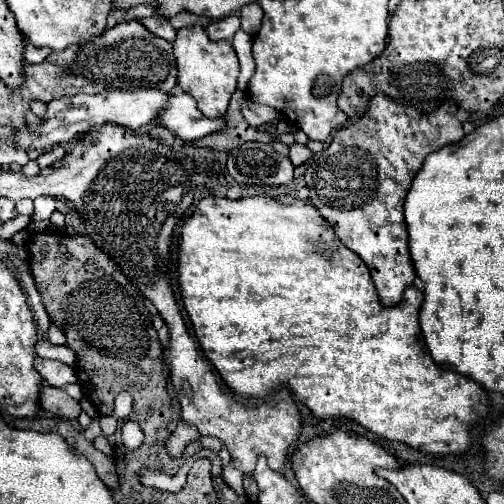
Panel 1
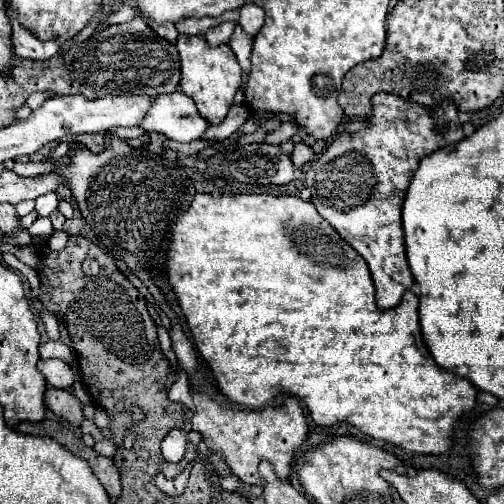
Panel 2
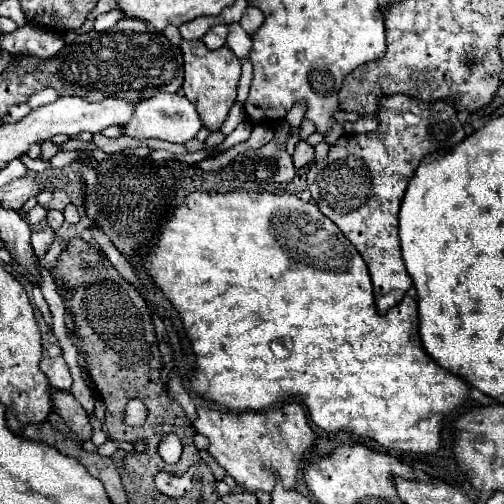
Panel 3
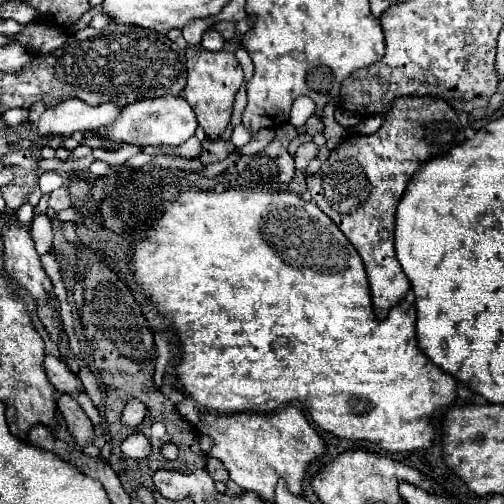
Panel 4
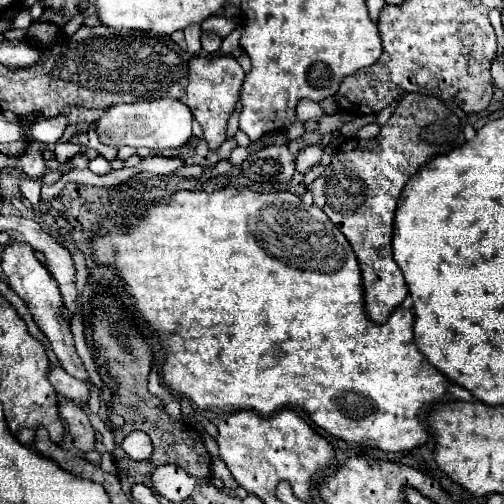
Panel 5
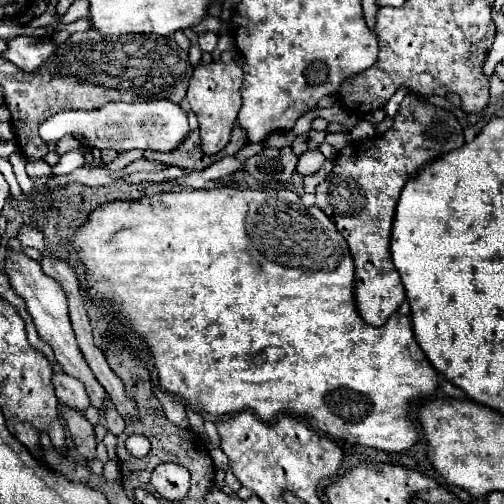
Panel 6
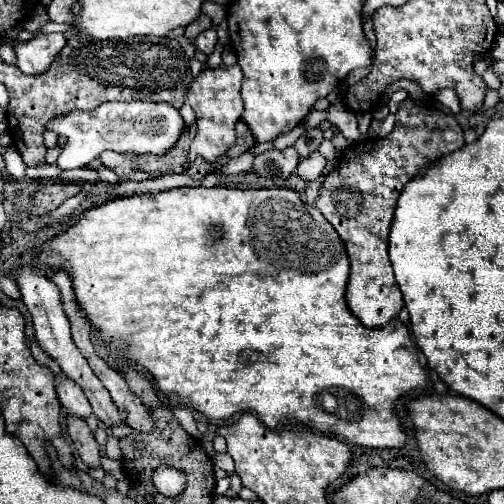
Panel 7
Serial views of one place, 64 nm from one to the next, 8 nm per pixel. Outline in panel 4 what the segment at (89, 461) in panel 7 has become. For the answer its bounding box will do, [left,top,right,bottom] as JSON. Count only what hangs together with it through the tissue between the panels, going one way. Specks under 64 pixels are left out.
[58,394,94,446]

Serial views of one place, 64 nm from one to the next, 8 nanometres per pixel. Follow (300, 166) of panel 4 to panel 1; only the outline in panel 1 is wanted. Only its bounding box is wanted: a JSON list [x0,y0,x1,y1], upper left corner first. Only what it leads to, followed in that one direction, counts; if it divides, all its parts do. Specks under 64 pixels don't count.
[290,144,312,166]

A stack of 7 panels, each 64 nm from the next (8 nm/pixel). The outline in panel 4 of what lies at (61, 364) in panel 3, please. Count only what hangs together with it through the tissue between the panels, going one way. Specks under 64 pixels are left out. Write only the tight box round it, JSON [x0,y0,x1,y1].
[44,356,84,396]

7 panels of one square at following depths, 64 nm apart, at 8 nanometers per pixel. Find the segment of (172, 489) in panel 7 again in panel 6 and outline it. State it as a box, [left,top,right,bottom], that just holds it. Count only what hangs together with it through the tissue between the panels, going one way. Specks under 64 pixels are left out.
[152,464,190,500]

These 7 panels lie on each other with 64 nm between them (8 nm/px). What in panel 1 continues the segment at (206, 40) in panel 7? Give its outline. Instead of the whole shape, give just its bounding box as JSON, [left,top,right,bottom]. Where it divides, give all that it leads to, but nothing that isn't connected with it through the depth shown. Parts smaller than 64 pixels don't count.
[206,16,240,40]

